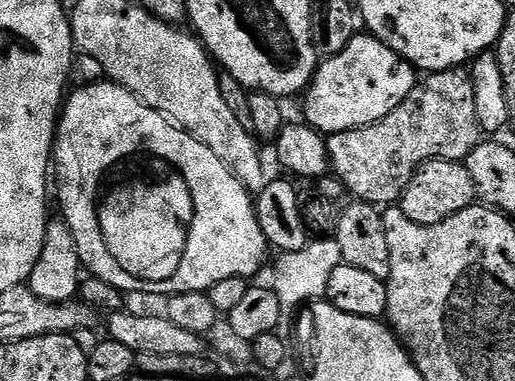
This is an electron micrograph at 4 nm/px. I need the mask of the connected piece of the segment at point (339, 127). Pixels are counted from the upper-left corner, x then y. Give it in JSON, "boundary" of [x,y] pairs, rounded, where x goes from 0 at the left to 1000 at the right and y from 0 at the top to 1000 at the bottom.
{"boundary":[[[718,87],[691,89],[689,100],[678,108],[678,118],[662,129],[662,139],[633,147],[614,173],[612,202],[592,239],[592,252],[596,249],[594,320],[629,360],[730,323],[740,318],[740,307],[763,297],[763,286],[771,286],[771,276],[779,276],[779,265],[794,255],[808,215],[808,178],[788,165],[771,139],[763,139],[763,129],[755,129]]]}

